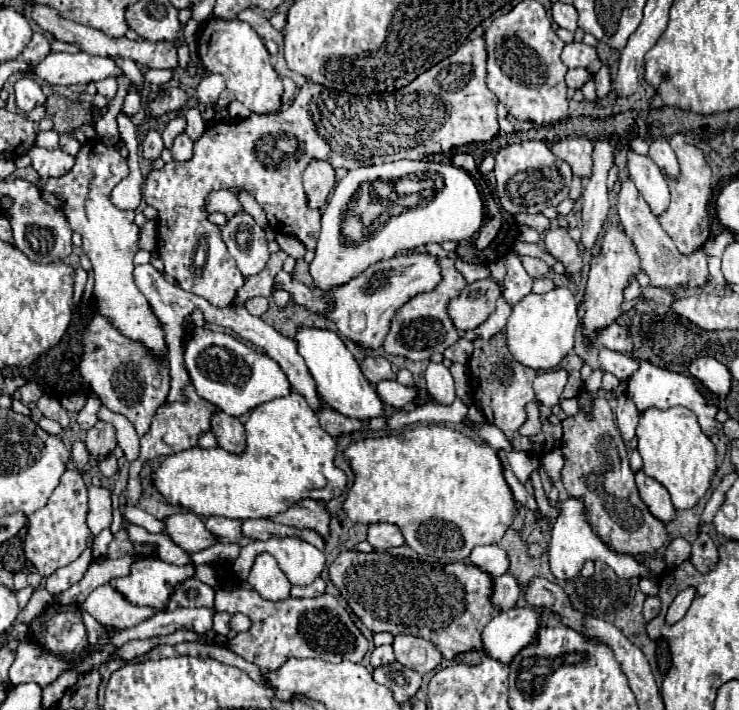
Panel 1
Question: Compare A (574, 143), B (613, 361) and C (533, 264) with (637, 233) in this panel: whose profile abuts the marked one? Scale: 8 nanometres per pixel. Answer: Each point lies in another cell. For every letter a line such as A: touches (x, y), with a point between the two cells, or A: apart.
A: apart
B: apart
C: apart

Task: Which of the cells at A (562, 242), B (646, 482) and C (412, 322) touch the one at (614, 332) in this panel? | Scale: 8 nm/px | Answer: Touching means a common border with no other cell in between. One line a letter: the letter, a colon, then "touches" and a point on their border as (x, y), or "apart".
A: apart
B: apart
C: apart

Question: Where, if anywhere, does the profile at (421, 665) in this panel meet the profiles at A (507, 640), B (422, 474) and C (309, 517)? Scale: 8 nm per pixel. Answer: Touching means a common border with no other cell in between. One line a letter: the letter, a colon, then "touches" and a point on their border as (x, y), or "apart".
A: apart
B: apart
C: apart

